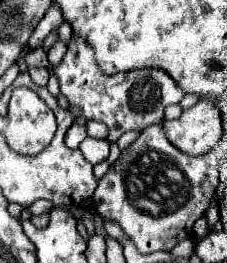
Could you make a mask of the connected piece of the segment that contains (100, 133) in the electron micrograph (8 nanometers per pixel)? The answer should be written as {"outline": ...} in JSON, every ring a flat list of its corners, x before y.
{"outline":[[88,121,86,129,88,129,88,137,94,137,94,139,106,139,106,135,108,135,106,125,100,125,96,121]]}

